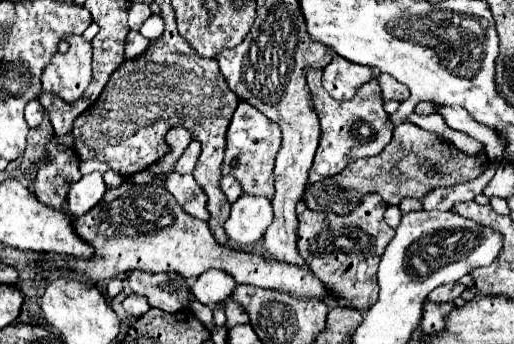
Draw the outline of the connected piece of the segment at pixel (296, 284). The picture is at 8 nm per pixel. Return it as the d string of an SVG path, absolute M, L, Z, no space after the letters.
M171 128L169 130L169 152L153 162L147 172L153 176L149 184L135 184L129 178L117 188L107 188L105 196L101 198L101 204L91 208L81 218L75 218L75 230L77 234L93 244L95 258L93 260L81 260L73 256L55 256L55 254L43 254L47 260L41 262L41 268L71 268L79 274L87 276L93 282L109 280L117 274L131 272L135 268L145 272L179 272L185 278L201 276L209 268L217 268L227 272L235 278L237 284L251 284L265 290L279 290L289 292L289 296L297 298L335 298L329 288L321 284L313 276L309 268L297 268L293 264L281 264L279 260L271 260L259 254L233 250L227 246L221 246L207 222L201 222L193 216L189 216L173 196L163 186L163 180L167 174L173 172L177 160L181 158L181 152L189 146L189 138L193 140L193 134L187 128Z

